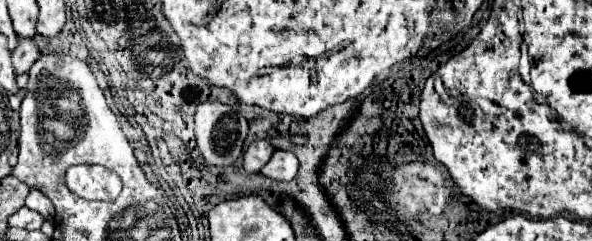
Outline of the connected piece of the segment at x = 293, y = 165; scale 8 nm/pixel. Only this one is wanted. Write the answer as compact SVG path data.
M276 150L270 158L270 162L260 170L260 174L264 174L270 180L278 180L278 182L290 182L298 172L298 158L294 158L294 154L284 152L284 150Z

